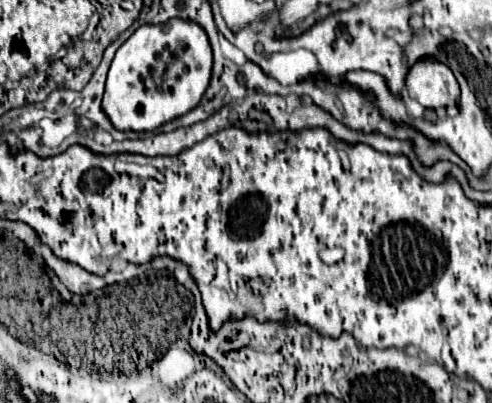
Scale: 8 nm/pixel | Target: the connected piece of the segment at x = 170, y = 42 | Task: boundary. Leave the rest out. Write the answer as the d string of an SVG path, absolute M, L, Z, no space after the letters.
M173 18L157 26L143 24L117 50L113 58L113 64L107 74L107 84L105 84L103 110L117 130L135 130L135 132L155 130L161 124L167 124L199 106L205 90L209 88L211 70L213 70L213 52L209 46L209 38L199 24L181 18Z

